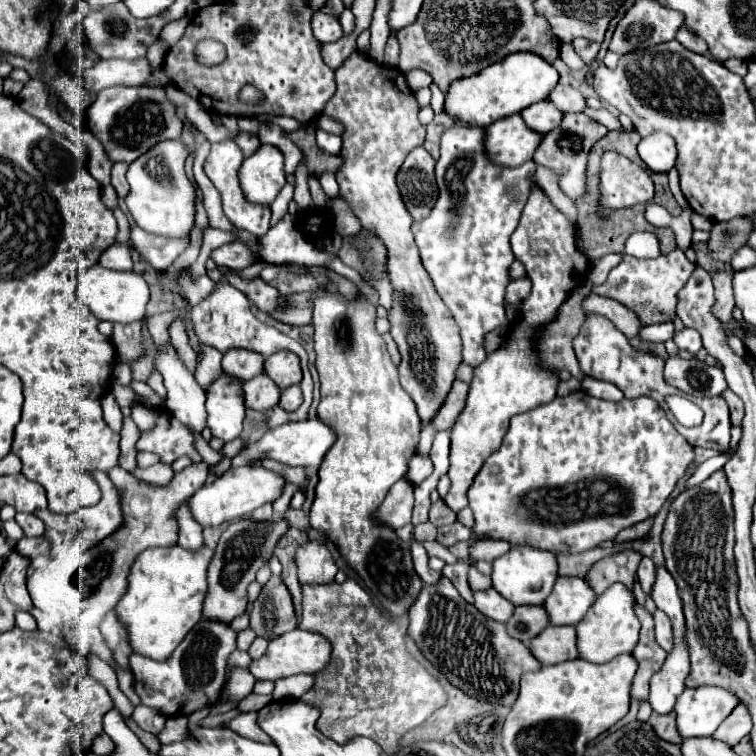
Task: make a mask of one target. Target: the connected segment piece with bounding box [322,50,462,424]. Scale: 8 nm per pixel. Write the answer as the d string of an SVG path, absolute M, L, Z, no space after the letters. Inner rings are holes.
M356 50L348 62L338 66L336 86L338 90L334 98L330 98L322 110L322 116L334 118L344 126L340 150L342 166L336 170L336 180L340 194L352 206L362 228L374 230L388 250L386 274L392 284L392 308L388 310L388 320L390 334L402 356L398 366L400 382L416 402L422 424L432 424L434 414L438 414L454 384L454 372L462 364L462 340L454 316L442 298L438 298L438 292L420 262L410 232L414 220L396 186L398 168L410 150L422 146L426 128L418 122L420 108L398 68L378 64ZM396 80L400 80L400 88Z

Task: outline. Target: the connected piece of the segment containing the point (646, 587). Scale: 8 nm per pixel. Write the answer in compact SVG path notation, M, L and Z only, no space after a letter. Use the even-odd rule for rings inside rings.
M642 558L640 568L638 568L638 582L646 594L654 588L654 578L656 578L656 564L650 558Z

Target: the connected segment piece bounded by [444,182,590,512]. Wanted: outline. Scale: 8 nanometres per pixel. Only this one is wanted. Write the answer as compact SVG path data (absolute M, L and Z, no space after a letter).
M534 182L534 190L530 190L530 198L520 216L520 224L514 230L510 242L516 260L526 268L532 290L530 296L522 302L522 318L512 324L506 342L502 342L494 354L488 354L488 358L474 368L474 380L470 382L466 408L452 428L448 470L452 488L444 500L454 512L460 512L468 506L466 492L484 460L502 444L510 418L556 398L560 370L542 364L538 354L538 330L542 330L546 322L552 322L558 316L558 310L570 292L586 280L590 260L576 242L576 230L578 224L560 212Z

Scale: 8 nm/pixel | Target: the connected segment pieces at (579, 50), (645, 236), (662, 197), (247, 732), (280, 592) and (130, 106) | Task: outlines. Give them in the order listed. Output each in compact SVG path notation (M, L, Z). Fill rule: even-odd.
M580 38L580 40L576 40L574 50L576 50L576 54L578 54L586 64L590 64L590 62L596 58L596 54L598 54L600 44L598 44L598 42L590 42L590 40Z
M634 232L626 240L624 252L630 256L660 256L662 254L658 236L650 234L650 232Z
M656 174L656 176L650 176L652 182L656 184L656 194L654 194L654 202L656 204L662 204L670 210L670 214L680 214L680 206L676 202L676 198L672 196L670 188L668 188L668 176L666 174Z
M242 712L228 724L228 728L234 730L236 734L256 740L256 742L270 742L270 736L266 736L264 730L256 722L256 712Z
M272 576L260 596L252 602L250 626L258 636L270 640L298 626L290 592L280 576Z
M114 86L102 90L88 106L86 122L90 132L102 142L108 158L112 162L126 162L126 164L134 162L154 144L168 138L180 138L182 134L182 122L176 118L174 104L166 100L162 90L146 86L138 88Z

